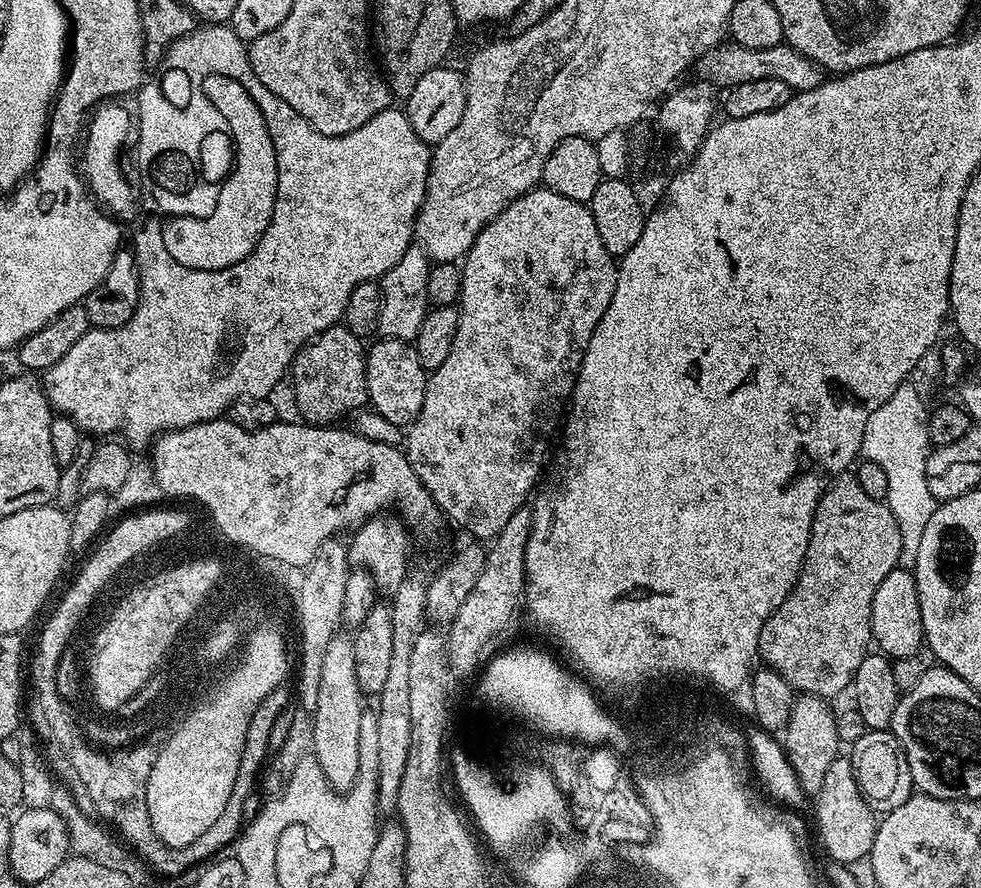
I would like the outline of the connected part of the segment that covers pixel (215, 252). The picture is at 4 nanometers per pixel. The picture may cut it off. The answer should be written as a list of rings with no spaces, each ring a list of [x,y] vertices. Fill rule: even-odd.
[[[208,75],[203,83],[206,98],[214,105],[214,110],[224,116],[224,124],[236,132],[236,140],[240,140],[240,168],[232,168],[228,177],[224,176],[220,192],[216,192],[216,200],[200,200],[200,212],[208,212],[208,216],[195,216],[196,212],[187,213],[185,217],[172,216],[167,219],[169,230],[162,234],[163,245],[176,256],[176,260],[184,260],[184,264],[192,264],[192,268],[220,268],[220,264],[232,264],[232,260],[240,260],[252,244],[256,244],[256,236],[264,232],[264,224],[268,224],[268,212],[272,212],[272,188],[276,188],[276,164],[272,164],[272,145],[268,132],[264,132],[266,118],[252,108],[252,100],[244,96],[241,88],[232,84],[229,76]]]

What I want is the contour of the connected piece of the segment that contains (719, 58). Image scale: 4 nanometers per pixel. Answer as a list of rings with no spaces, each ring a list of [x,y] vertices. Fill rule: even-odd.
[[[725,42],[700,57],[694,65],[694,72],[705,80],[701,80],[705,85],[713,89],[720,88],[719,90],[742,86],[742,82],[758,82],[758,78],[778,78],[778,82],[786,82],[786,86],[791,88],[793,93],[798,93],[814,90],[826,79],[819,64],[798,54],[798,50],[786,43],[769,46],[767,50],[750,50],[741,44]]]

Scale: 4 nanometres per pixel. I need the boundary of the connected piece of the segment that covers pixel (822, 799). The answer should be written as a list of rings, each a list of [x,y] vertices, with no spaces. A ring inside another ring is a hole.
[[[841,754],[834,762],[830,762],[830,770],[826,770],[826,778],[822,781],[822,790],[814,798],[816,804],[816,828],[820,831],[820,840],[828,851],[827,859],[849,866],[855,860],[863,861],[874,846],[874,834],[878,823],[877,813],[866,802],[862,790],[858,790],[858,782],[854,778],[854,766],[847,755]]]

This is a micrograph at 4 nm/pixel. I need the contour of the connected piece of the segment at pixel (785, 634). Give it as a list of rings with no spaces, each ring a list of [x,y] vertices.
[[[846,471],[836,477],[820,495],[800,577],[786,602],[782,602],[782,606],[766,618],[766,626],[762,626],[756,647],[759,659],[782,674],[797,693],[825,698],[833,698],[839,692],[847,693],[858,666],[862,666],[862,658],[870,655],[873,643],[870,606],[874,590],[878,590],[882,578],[899,565],[901,550],[902,534],[898,534],[898,522],[894,522],[894,514],[890,514],[887,503],[870,498],[870,494],[862,490],[859,475]]]

